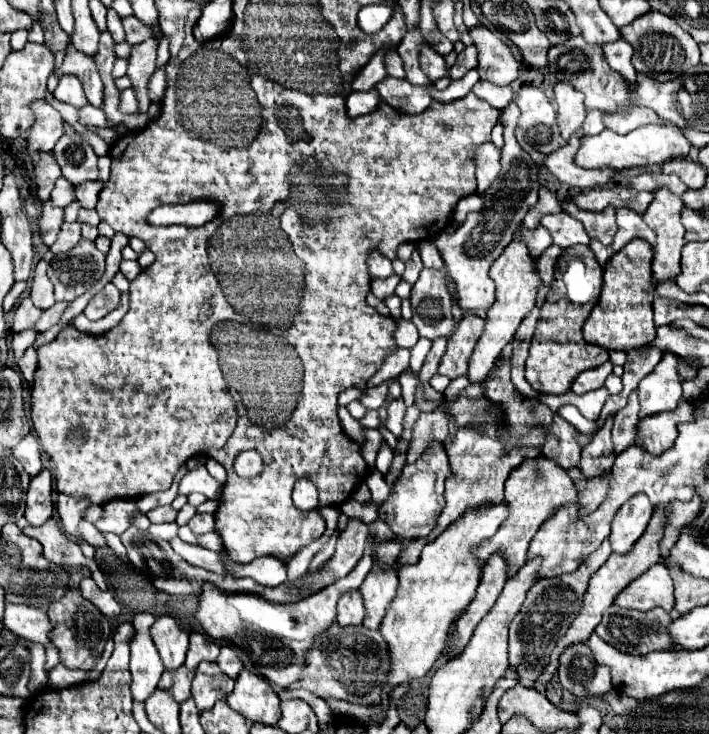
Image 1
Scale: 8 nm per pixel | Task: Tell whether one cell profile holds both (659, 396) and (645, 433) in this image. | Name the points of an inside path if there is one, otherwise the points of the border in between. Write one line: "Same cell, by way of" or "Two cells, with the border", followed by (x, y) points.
Two cells, with the border (639, 419), (651, 416), (652, 414), (659, 414), (660, 412), (674, 411), (683, 397)

